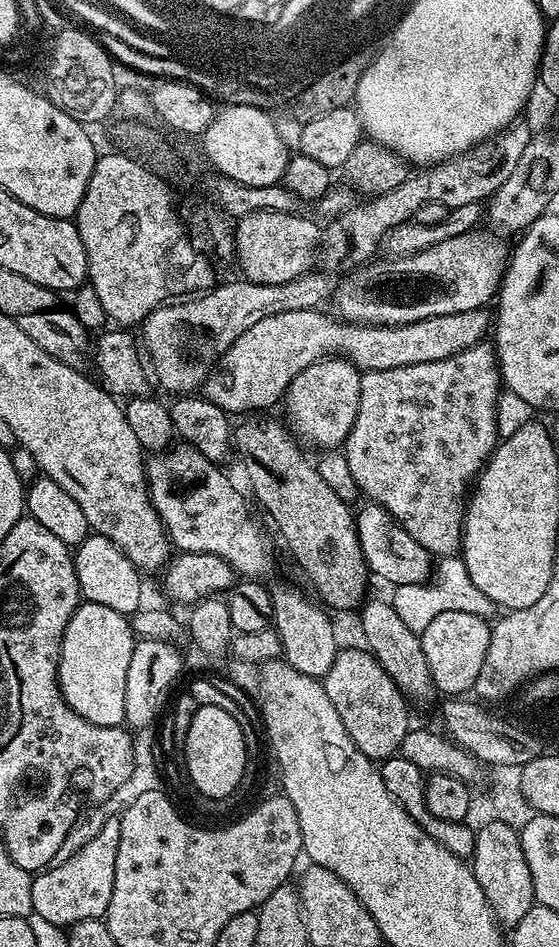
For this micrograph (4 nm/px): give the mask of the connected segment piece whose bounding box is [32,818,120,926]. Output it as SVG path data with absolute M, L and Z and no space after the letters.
M119 819L108 820L97 830L96 837L86 841L73 856L65 855L59 862L53 863L47 870L41 871L32 882L32 911L42 914L42 918L61 926L82 922L86 918L103 917L107 913L110 894L114 890L114 858L119 837Z

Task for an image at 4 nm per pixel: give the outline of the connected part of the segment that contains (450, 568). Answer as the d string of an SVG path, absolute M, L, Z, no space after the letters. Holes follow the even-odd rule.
M445 556L435 565L434 579L431 582L422 584L397 584L393 596L390 596L390 603L394 610L398 610L398 618L410 626L417 634L426 630L434 618L438 618L440 612L446 610L462 610L466 614L475 616L491 617L494 611L492 600L474 586L470 574L466 570L463 559L456 556ZM436 580L436 581L435 581ZM433 583L433 584L432 584Z

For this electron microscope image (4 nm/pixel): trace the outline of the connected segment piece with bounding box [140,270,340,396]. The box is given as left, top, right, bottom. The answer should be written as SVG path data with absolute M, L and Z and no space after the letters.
M310 270L290 282L278 284L235 279L219 283L200 295L161 305L141 322L140 340L155 383L157 380L171 395L197 391L229 346L262 318L290 310L317 309L335 295L340 281L335 273L323 270Z

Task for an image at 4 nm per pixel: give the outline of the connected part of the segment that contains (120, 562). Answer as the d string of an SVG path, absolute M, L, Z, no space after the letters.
M88 535L81 544L75 545L74 559L80 594L87 603L110 606L110 610L118 610L127 617L140 611L140 599L144 596L144 588L140 585L141 569L135 568L123 550L114 542L110 542L110 538Z

